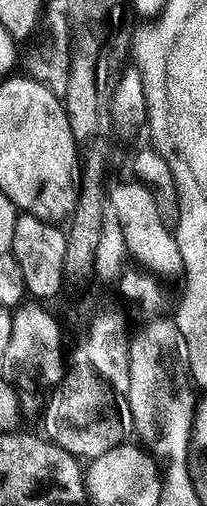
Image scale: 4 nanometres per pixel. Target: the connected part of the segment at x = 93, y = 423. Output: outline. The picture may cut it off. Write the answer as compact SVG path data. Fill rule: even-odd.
M82 362L79 368L71 367L61 384L49 394L50 401L47 402L46 413L42 416L41 431L51 443L87 461L95 460L100 454L123 443L122 418L114 406L116 398L89 363Z

